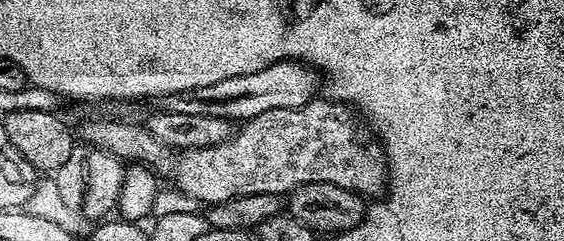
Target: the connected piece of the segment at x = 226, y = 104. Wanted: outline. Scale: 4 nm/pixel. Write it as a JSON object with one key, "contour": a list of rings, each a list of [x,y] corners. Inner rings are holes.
{"contour":[[[295,59],[275,62],[266,68],[246,76],[234,76],[220,80],[206,88],[190,89],[182,93],[165,94],[163,111],[218,116],[231,122],[245,122],[274,108],[302,107],[315,99],[319,73]]]}

